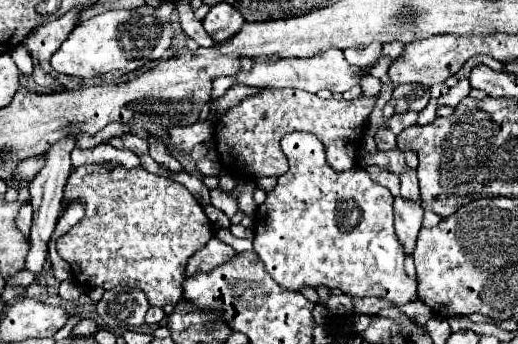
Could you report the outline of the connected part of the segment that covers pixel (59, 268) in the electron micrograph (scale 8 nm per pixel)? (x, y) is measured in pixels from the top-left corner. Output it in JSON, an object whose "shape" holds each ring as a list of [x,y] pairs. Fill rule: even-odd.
{"shape":[[[58,231],[54,233],[54,237],[52,237],[52,243],[50,243],[50,251],[48,251],[48,255],[50,255],[50,261],[52,261],[52,269],[54,269],[54,277],[58,279],[58,281],[66,281],[66,279],[70,279],[72,275],[70,275],[70,267],[62,257],[58,257],[58,251],[56,251],[56,247],[54,247],[54,241],[56,241],[56,237],[58,237]]]}

